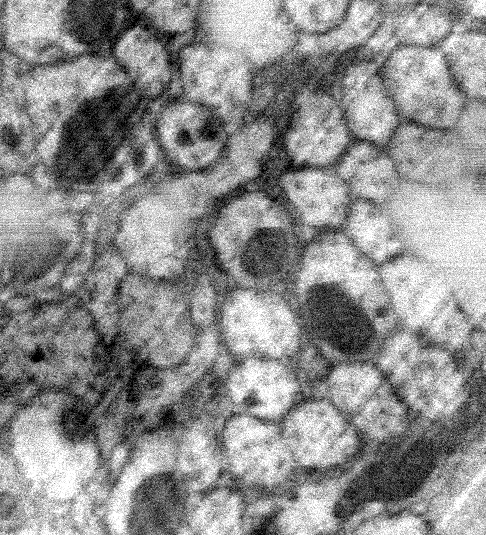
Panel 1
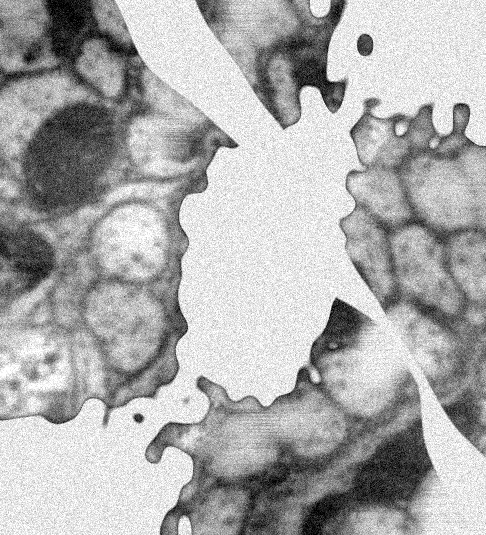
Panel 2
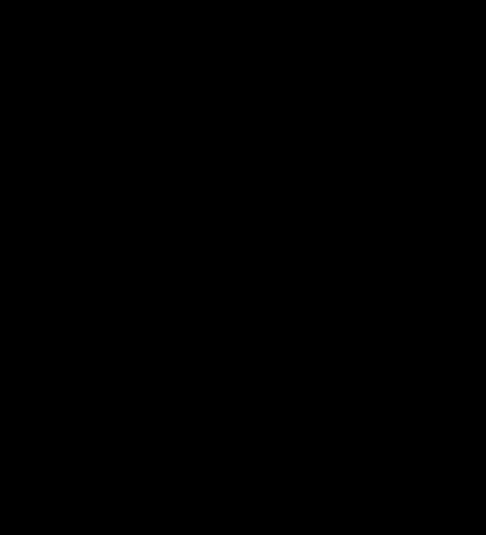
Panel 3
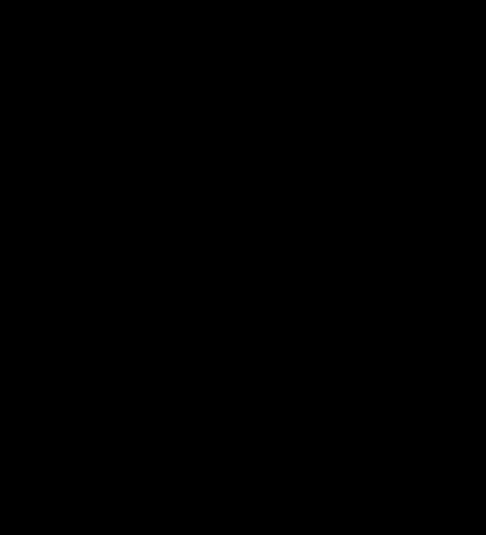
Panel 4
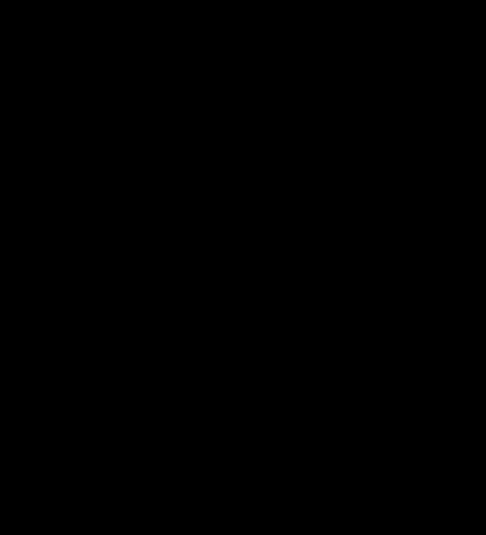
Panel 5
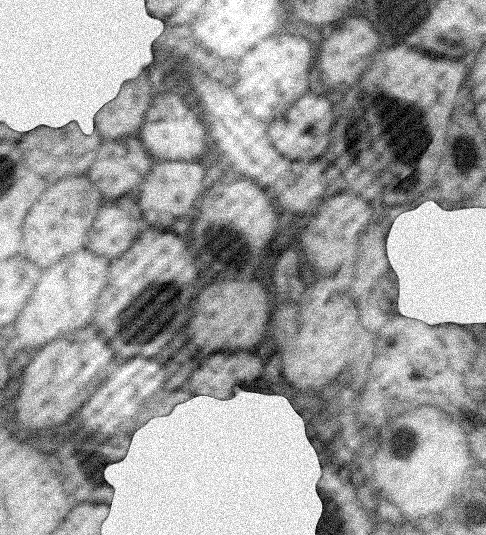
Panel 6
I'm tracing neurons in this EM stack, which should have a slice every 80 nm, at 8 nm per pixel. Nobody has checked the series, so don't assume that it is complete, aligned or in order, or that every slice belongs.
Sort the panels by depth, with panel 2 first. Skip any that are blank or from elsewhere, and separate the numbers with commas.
2, 1, 6

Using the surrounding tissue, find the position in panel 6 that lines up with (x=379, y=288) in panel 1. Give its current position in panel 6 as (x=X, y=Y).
(x=115, y=276)

